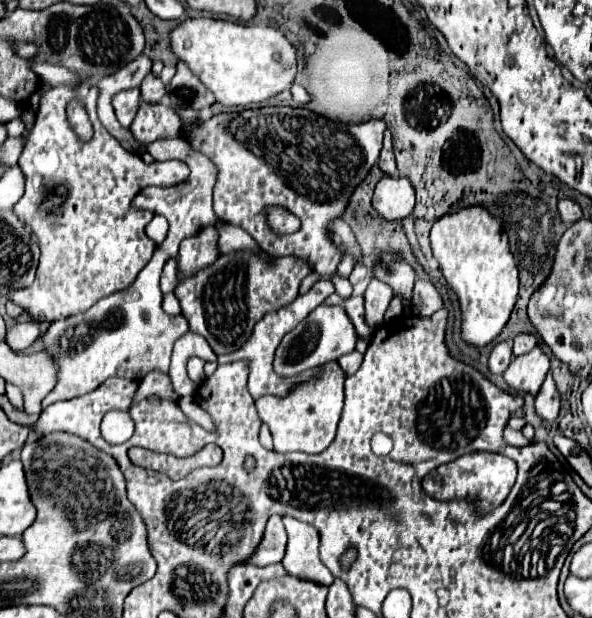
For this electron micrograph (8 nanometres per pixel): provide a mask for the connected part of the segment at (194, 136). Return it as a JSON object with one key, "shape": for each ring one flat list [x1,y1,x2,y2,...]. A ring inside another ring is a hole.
{"shape":[[141,102,141,108,131,124,133,138,141,146,147,146,147,144,155,142,157,138,183,138,183,140,187,140,191,148,197,148,201,154,205,154,217,166,217,182,213,188,213,208,215,208,215,214,219,216,219,220,233,224,233,226,241,226,243,230,247,230,257,240,257,244,271,256,297,256,297,258,305,260,311,266,311,272,319,276,319,280,313,284,313,288,305,296,297,296,297,300,293,304,289,304,277,312,271,312,269,316,259,320,259,324,255,326,247,344,243,344,237,352,217,356,217,364,229,364,229,362,239,362,239,360,247,362,247,366,249,366,247,388,249,388,253,398,265,396,265,394,281,396,283,392,293,388,295,382,309,380,311,376,317,374,317,368,315,368,313,372,307,372,305,376,295,376,293,380,281,380,271,368,273,352,275,352,277,344,281,342,281,338,289,330,293,330,297,326,297,322,301,322,313,308,323,304,323,300,335,292,333,276,337,272,337,266,341,262,343,252,341,252,339,244,331,238,333,232,329,226,335,220,343,218,351,194,365,180,369,170,375,166,379,152,381,152,385,130,387,130,387,124,383,120,349,124,349,130,347,130,347,124,329,122,327,118,323,118,307,108,291,108,291,106,265,106,265,108,249,108,249,110,241,110,241,112,215,114,209,120,201,120,201,122,193,122,193,124,185,126,185,122,181,120,181,116,175,108,165,106,165,104],[269,204,281,204,281,206,289,208,295,216,299,216,303,226,295,234,277,236,275,232,269,230,269,226,265,222,263,210]]}

